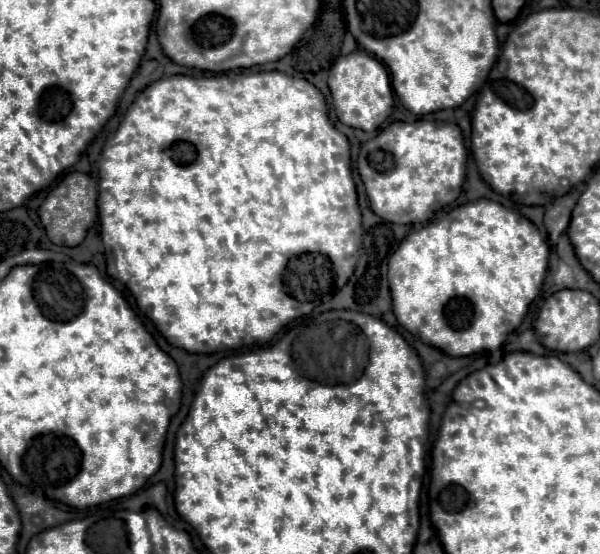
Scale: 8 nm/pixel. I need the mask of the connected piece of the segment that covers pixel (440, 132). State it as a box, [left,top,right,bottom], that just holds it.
[358,121,466,225]

